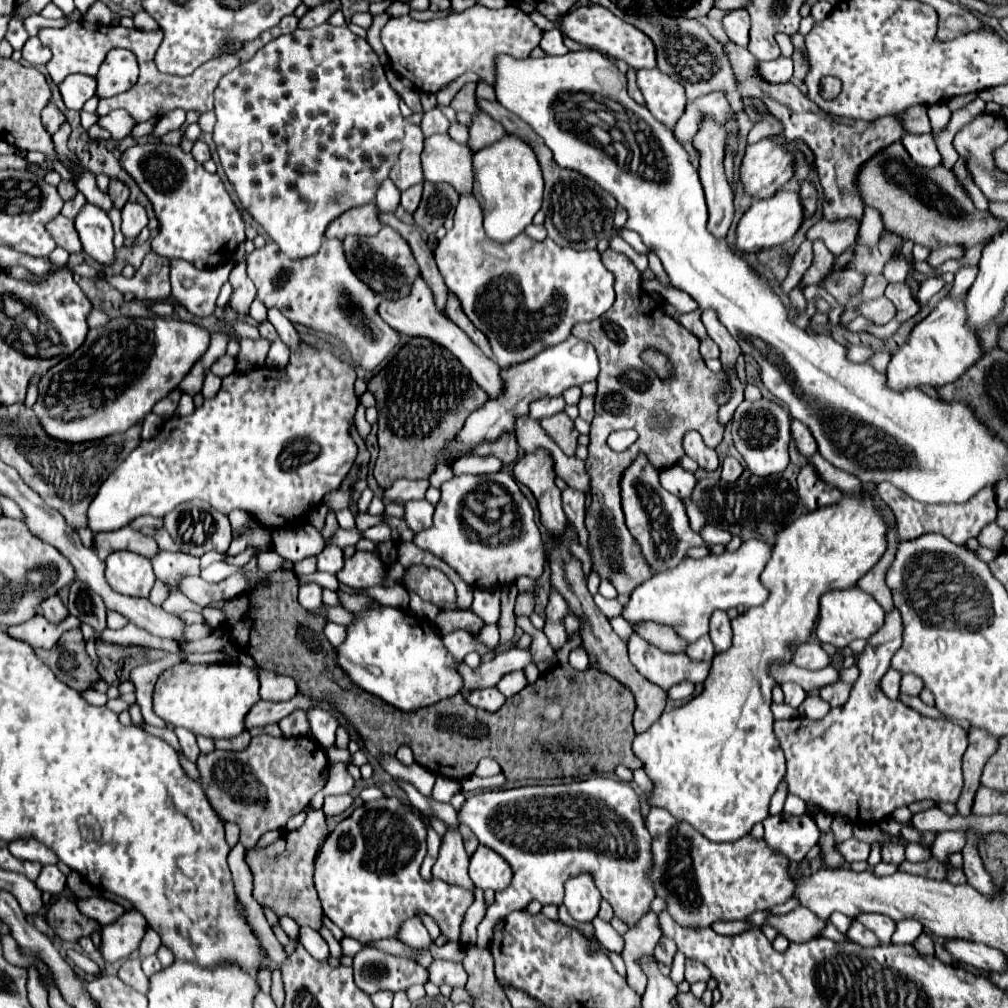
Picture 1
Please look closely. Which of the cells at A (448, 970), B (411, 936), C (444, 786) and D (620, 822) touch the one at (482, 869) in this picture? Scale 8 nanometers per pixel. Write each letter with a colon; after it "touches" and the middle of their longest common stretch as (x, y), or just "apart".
A: apart
B: apart
C: apart
D: touches (505, 860)

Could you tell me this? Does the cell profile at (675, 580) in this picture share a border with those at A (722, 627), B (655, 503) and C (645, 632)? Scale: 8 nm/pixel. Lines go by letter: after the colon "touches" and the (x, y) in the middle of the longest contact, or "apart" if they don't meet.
A: touches (710, 618)
B: touches (671, 568)
C: touches (650, 620)

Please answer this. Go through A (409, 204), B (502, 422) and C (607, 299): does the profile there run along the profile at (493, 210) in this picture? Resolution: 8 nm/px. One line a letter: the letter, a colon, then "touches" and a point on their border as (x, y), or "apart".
A: apart
B: apart
C: touches (484, 226)

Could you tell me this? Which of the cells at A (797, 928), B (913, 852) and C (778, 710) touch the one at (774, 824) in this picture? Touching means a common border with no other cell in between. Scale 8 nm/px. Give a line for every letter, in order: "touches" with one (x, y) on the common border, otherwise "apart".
A: apart
B: apart
C: apart

